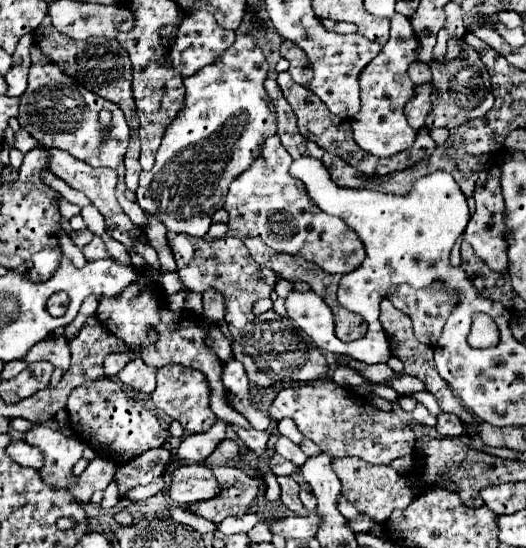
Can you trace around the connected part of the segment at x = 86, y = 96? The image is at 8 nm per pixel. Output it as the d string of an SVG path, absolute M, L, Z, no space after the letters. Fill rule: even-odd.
M37 46L31 48L31 70L29 70L29 86L23 92L21 106L19 106L19 124L23 130L27 130L39 144L47 148L59 148L73 154L77 160L87 162L89 166L109 166L117 171L119 182L116 186L116 198L127 216L139 228L147 224L147 215L137 203L125 198L125 182L123 182L123 156L129 142L129 126L123 118L123 112L117 104L89 92L87 88L79 86L75 80L71 80L67 74L63 74L59 68L55 68ZM101 110L111 110L113 114L113 130L109 140L101 140L101 126L97 120L97 114Z

